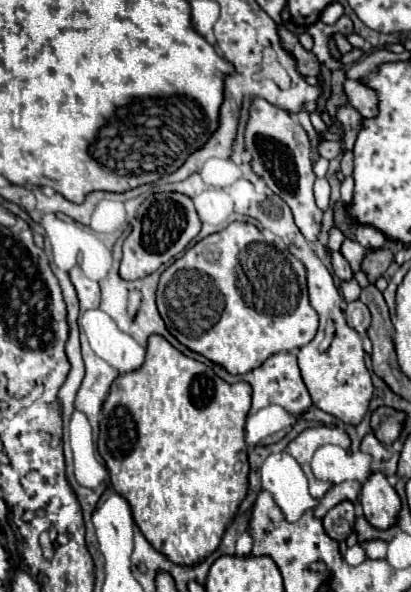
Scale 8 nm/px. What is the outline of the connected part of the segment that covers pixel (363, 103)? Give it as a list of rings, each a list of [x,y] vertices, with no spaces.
[[[348,79],[344,83],[344,91],[350,99],[350,105],[354,109],[358,109],[362,113],[362,117],[374,117],[374,113],[378,113],[378,95],[374,93],[374,89],[370,89],[366,83],[362,83],[362,79],[358,79],[358,81]]]

